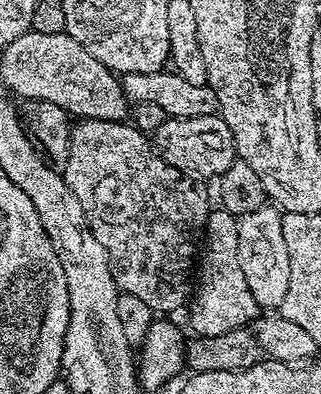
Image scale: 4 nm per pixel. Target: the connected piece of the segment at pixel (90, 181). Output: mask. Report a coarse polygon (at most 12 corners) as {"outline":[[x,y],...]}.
{"outline":[[131,122],[62,170],[117,289],[190,300],[208,192]]}

